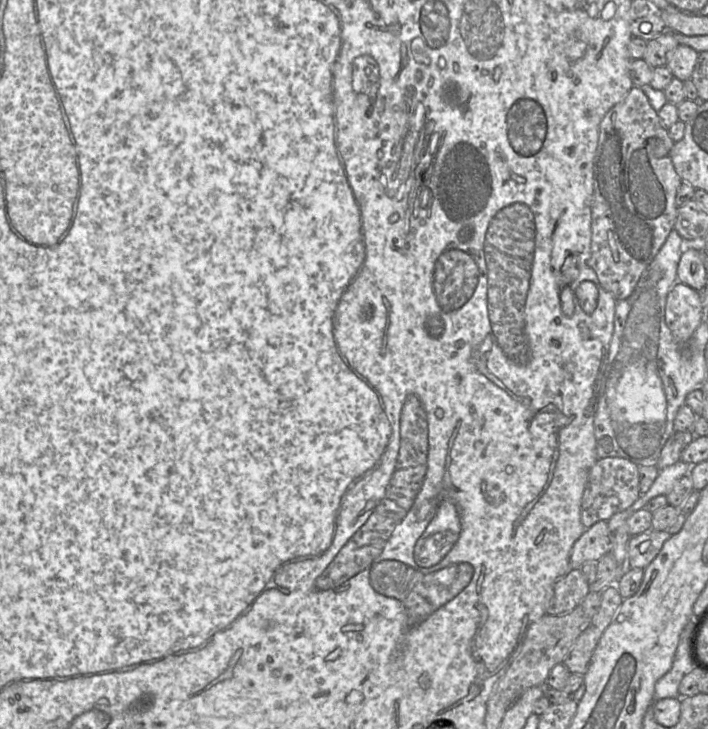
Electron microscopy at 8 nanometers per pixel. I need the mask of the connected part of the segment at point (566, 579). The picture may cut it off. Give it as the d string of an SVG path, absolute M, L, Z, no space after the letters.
M571 567L554 585L547 614L562 615L574 610L588 595L589 582L580 567Z

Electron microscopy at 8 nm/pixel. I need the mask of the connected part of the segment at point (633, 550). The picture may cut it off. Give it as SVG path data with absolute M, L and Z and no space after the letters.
M652 528L632 536L627 548L627 568L645 569L657 556L670 536L666 530L654 530Z

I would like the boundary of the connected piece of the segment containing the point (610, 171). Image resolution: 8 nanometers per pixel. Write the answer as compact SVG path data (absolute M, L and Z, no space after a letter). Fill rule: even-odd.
M633 86L628 95L614 105L599 126L599 138L593 159L593 212L591 252L588 265L595 271L599 283L616 300L631 295L641 275L655 258L674 229L677 218L676 194L683 182L671 158L674 141L651 106L641 88ZM650 139L660 140L666 155L656 158L650 152Z

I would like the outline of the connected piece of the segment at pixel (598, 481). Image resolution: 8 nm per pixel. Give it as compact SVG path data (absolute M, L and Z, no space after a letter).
M624 458L598 459L591 468L581 501L581 522L585 528L598 521L608 521L614 514L629 508L639 497L639 468Z

